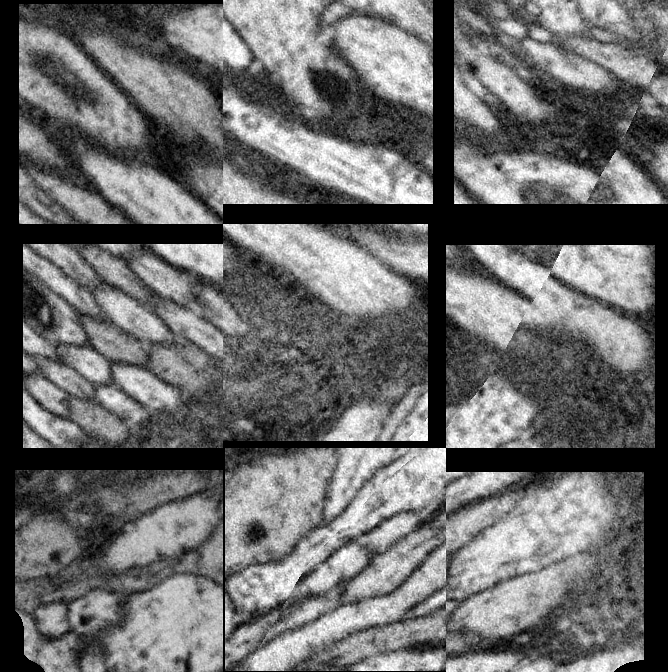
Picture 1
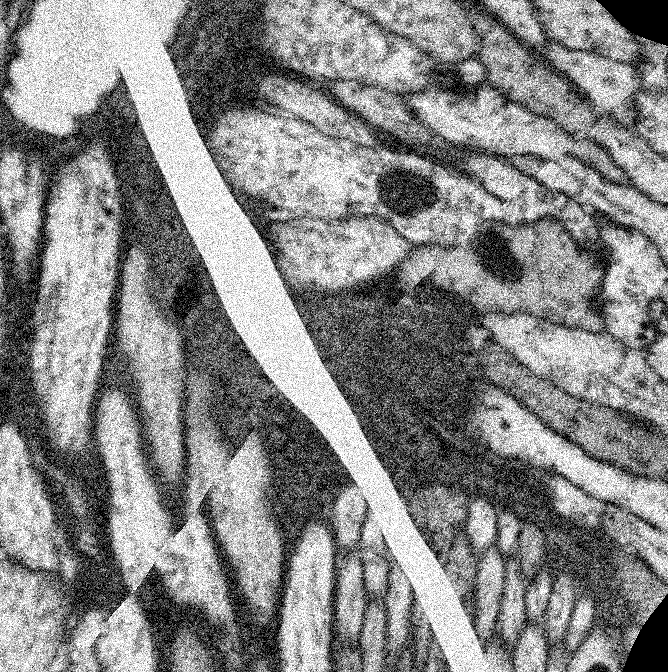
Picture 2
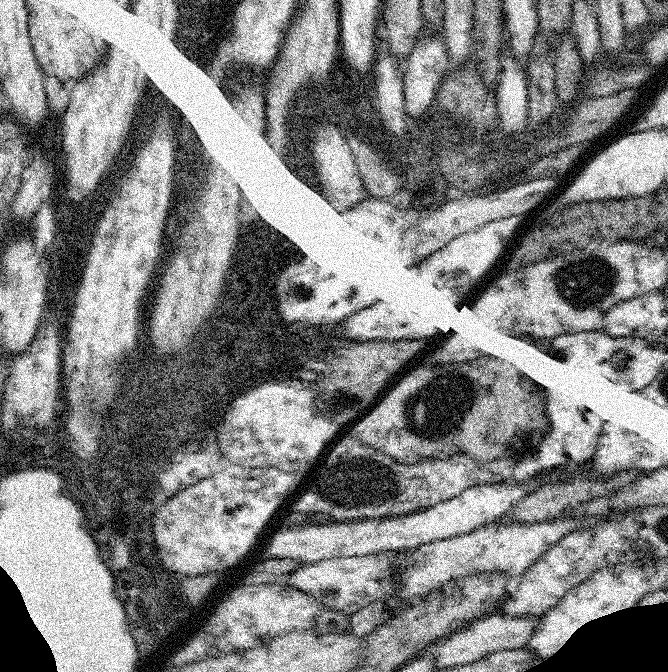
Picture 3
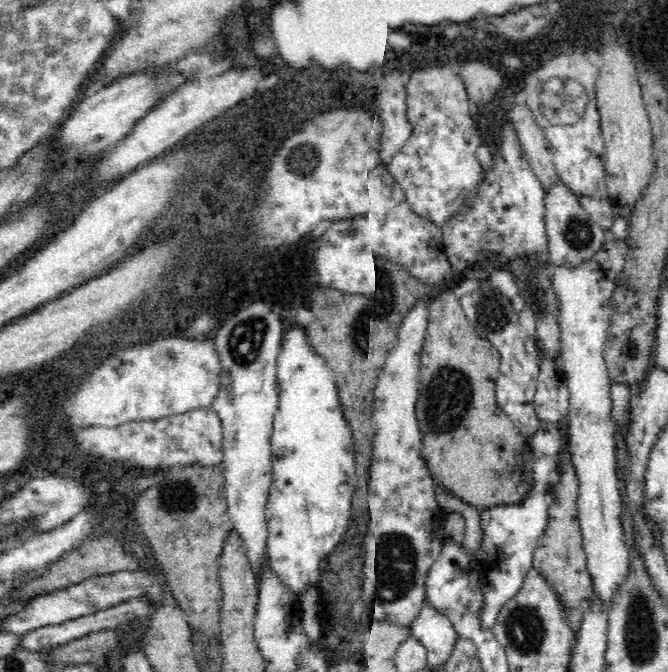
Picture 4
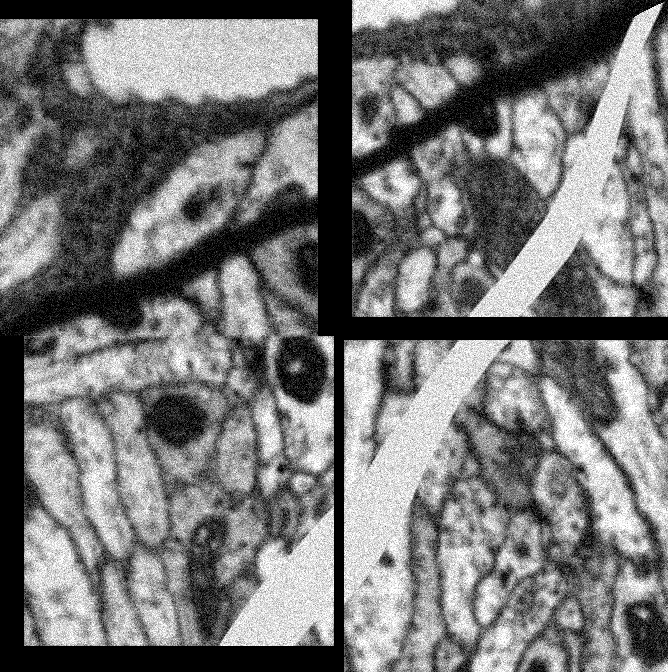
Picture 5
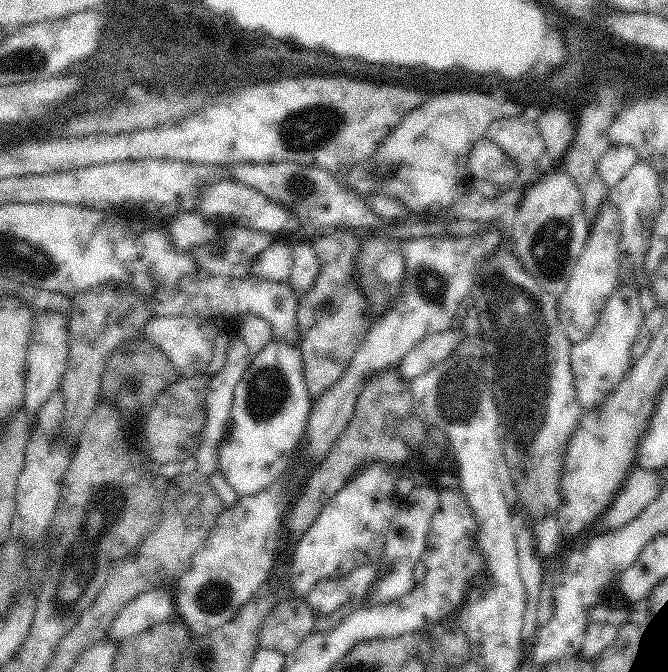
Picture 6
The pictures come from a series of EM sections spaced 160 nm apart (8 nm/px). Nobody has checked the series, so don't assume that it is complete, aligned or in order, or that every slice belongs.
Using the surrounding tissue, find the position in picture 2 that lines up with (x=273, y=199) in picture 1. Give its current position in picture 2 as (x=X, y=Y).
(x=212, y=465)

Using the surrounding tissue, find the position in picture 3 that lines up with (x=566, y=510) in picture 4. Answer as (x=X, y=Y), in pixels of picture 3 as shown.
(x=578, y=484)

